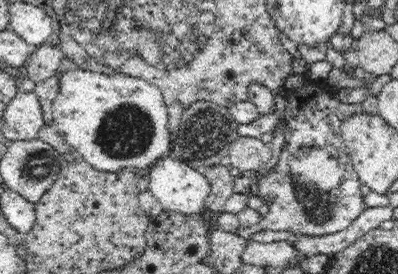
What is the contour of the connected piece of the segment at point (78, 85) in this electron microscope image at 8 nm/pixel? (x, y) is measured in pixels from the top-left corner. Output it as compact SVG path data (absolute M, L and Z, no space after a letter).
M74 69L61 72L59 88L53 105L52 126L93 168L109 172L130 169L142 173L171 153L168 107L155 85L130 75L103 75Z

